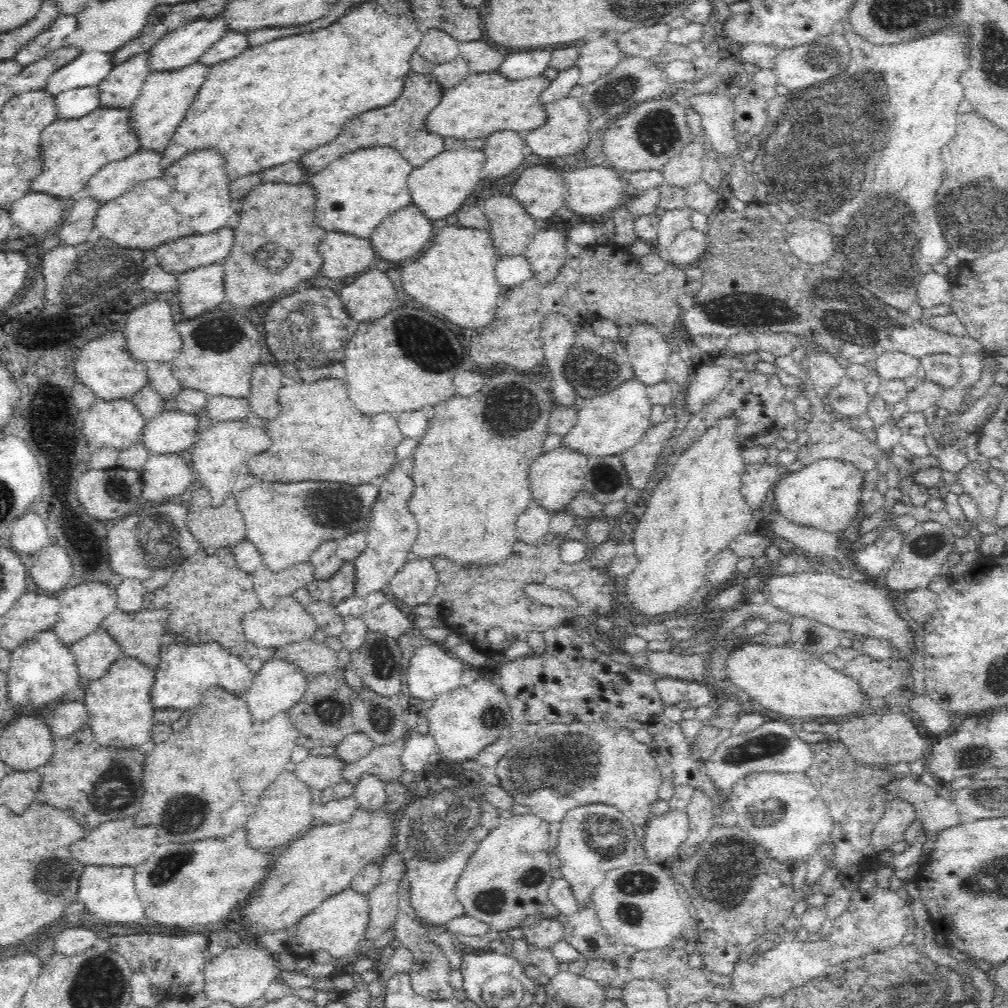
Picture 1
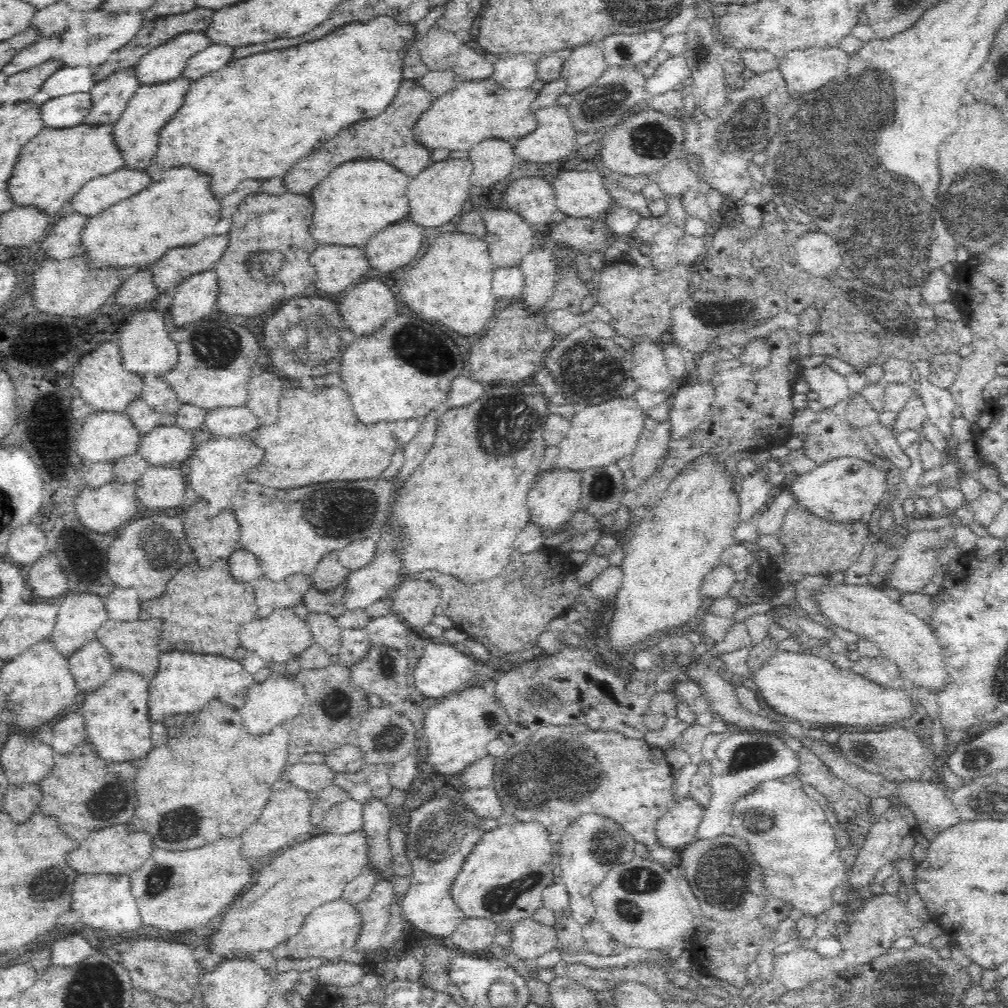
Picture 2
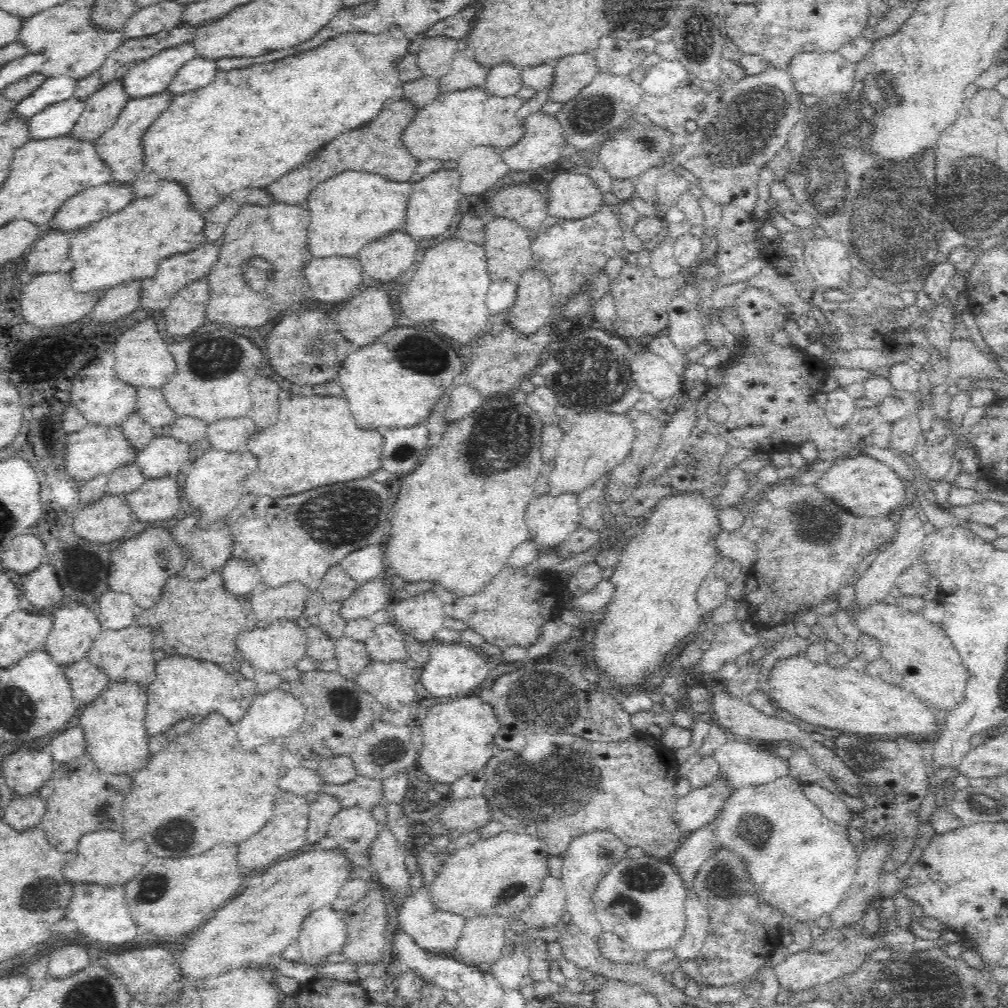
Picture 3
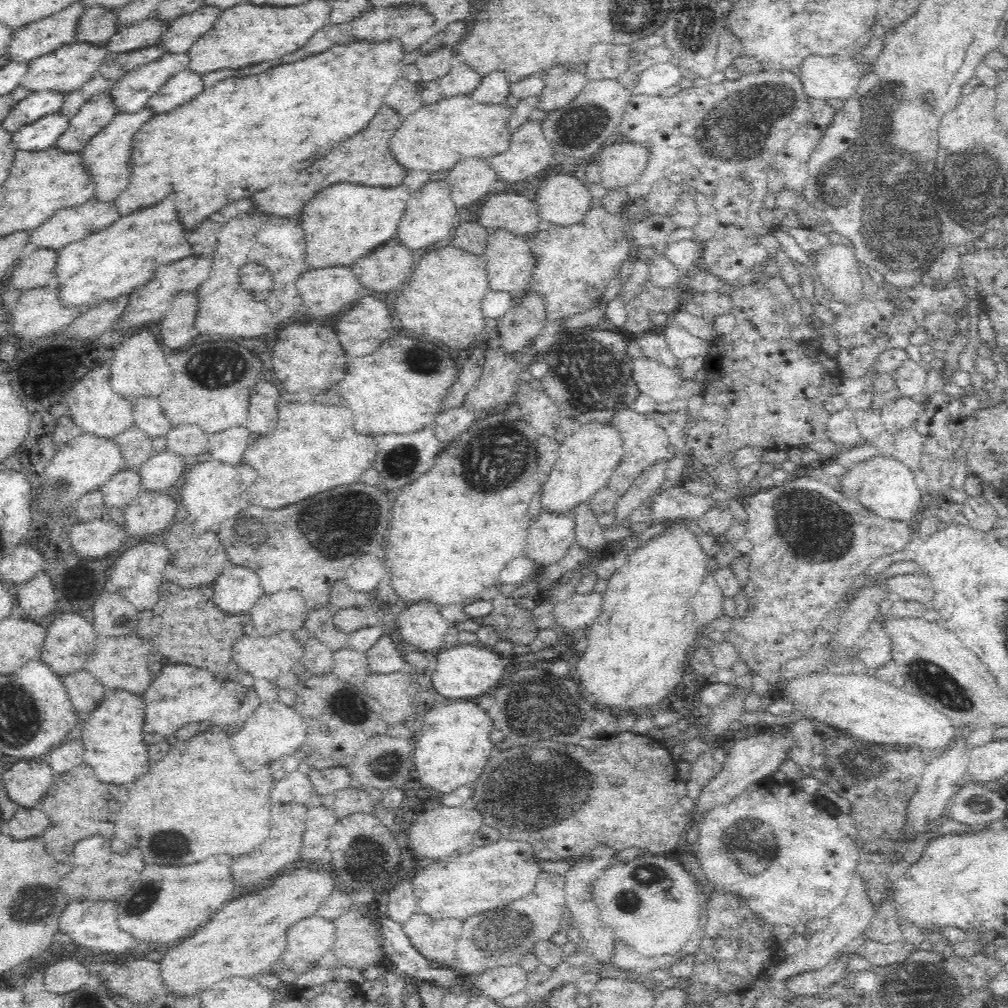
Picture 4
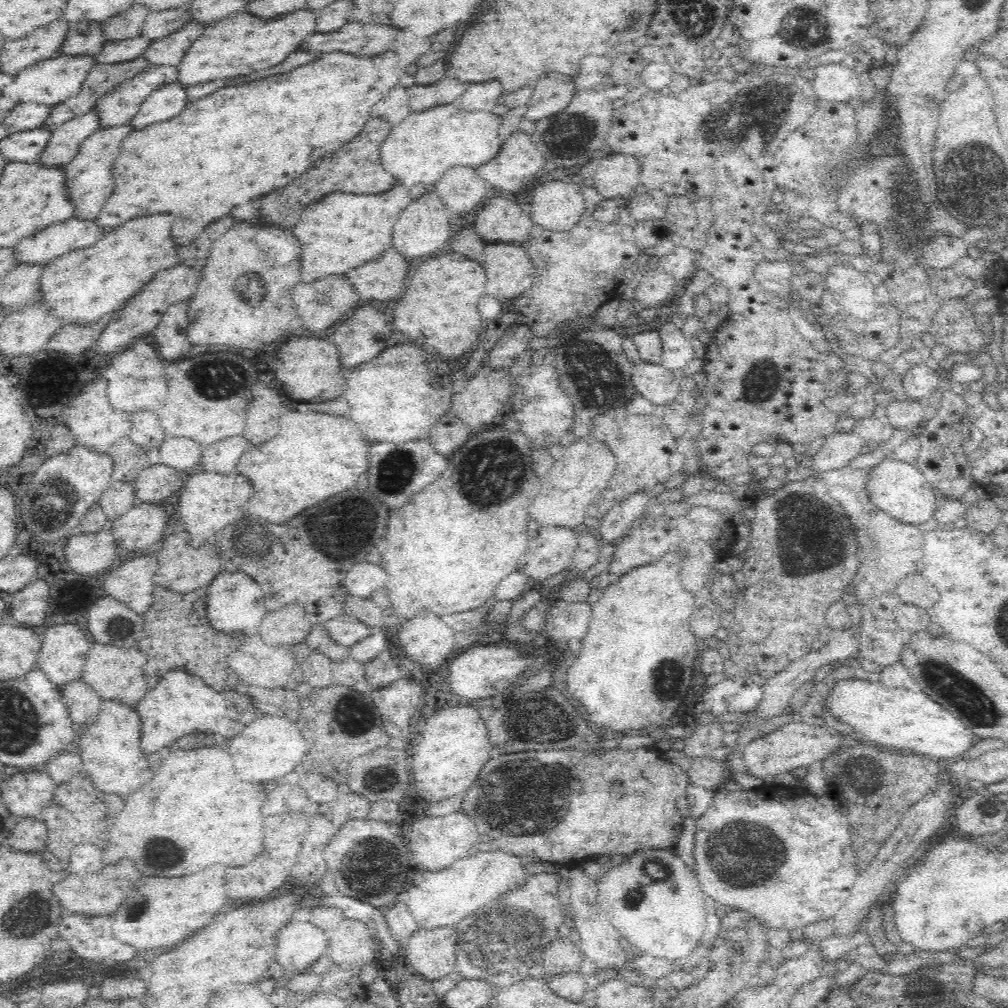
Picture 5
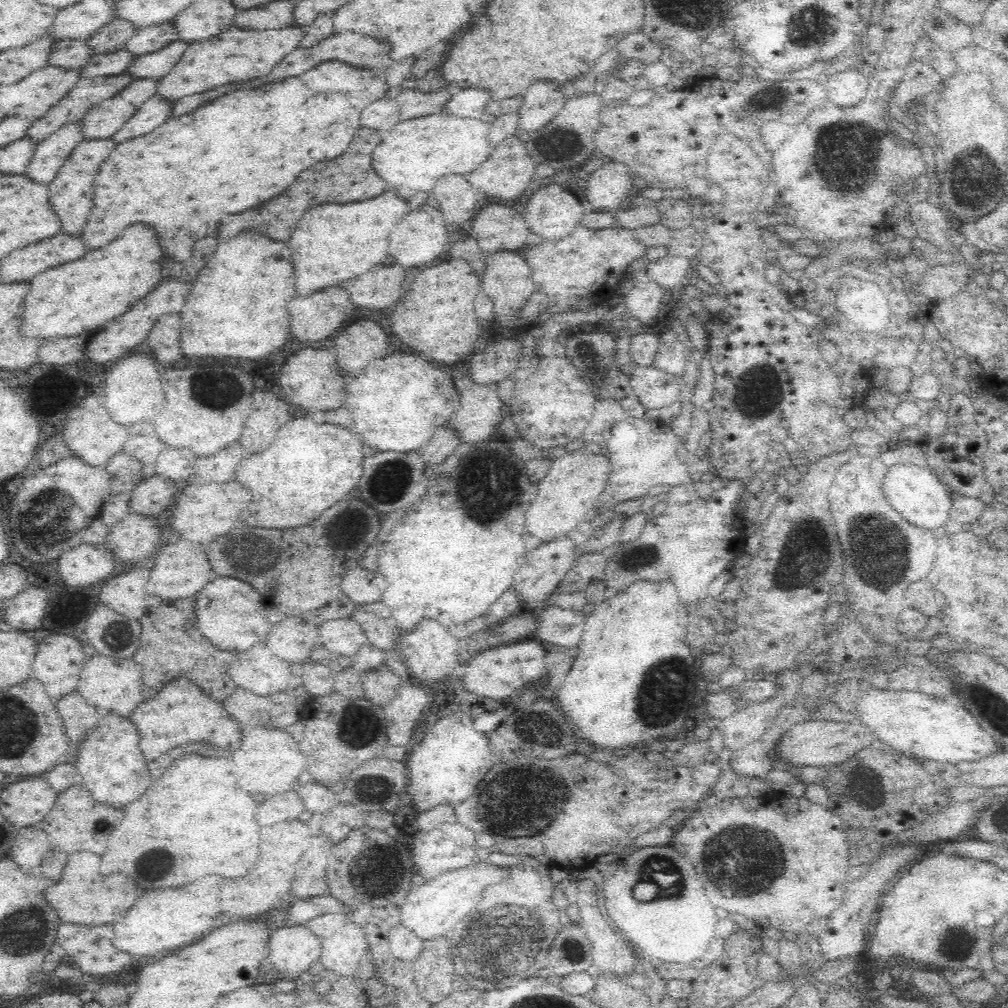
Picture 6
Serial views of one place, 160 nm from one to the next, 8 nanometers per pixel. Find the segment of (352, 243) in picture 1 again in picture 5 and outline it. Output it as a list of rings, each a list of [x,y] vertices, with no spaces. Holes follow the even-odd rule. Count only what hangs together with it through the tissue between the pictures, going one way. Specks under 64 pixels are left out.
[[[326,276],[316,284],[298,284],[292,290],[292,302],[298,318],[310,334],[318,334],[340,322],[350,310],[358,308],[358,296],[344,276]]]

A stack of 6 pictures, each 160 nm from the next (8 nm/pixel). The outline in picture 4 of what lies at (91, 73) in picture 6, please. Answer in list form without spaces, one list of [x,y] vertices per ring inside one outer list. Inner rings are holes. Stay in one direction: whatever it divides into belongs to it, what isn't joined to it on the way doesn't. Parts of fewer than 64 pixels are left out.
[[[152,17],[145,19],[142,23],[126,26],[126,28],[119,29],[108,41],[106,50],[110,54],[124,54],[124,52],[132,52],[138,48],[157,46],[167,26]]]

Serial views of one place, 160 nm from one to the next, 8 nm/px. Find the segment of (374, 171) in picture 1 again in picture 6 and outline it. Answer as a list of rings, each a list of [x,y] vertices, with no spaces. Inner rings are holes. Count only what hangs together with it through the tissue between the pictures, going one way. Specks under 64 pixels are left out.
[[[388,190],[358,206],[316,206],[308,210],[290,238],[290,254],[296,270],[296,292],[300,296],[308,296],[324,290],[326,286],[338,286],[350,278],[370,272],[388,254],[390,228],[394,228],[408,212],[408,204],[398,198],[394,190]]]

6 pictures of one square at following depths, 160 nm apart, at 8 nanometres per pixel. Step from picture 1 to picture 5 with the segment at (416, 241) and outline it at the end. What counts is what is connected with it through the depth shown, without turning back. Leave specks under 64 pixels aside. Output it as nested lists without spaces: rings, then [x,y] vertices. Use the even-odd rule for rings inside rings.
[[[390,248],[376,260],[348,272],[346,276],[362,300],[386,302],[396,298],[406,288],[406,270],[404,256]]]

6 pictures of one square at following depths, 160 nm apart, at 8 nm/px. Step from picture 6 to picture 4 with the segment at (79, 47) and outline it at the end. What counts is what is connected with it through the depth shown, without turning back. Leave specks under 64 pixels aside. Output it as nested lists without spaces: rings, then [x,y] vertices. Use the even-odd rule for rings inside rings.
[[[90,6],[82,11],[75,30],[75,42],[107,46],[108,41],[119,31],[116,10]]]

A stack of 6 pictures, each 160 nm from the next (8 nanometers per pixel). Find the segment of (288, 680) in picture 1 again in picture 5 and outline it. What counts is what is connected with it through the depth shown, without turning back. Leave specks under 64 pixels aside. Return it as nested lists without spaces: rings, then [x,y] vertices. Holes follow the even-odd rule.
[[[264,718],[250,726],[246,726],[232,742],[230,742],[230,754],[234,758],[236,772],[240,780],[244,782],[278,782],[286,774],[290,774],[304,758],[306,754],[306,742],[298,734],[296,724],[290,726],[286,718]],[[280,744],[280,746],[276,746]]]

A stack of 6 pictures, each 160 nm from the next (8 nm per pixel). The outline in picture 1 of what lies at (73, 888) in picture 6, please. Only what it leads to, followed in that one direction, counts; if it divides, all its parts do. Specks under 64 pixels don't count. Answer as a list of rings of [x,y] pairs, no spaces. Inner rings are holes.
[[[134,816],[111,820],[86,832],[86,838],[76,840],[72,844],[72,858],[85,866],[135,868],[156,852],[157,834],[157,828],[152,825],[142,828],[136,826]]]

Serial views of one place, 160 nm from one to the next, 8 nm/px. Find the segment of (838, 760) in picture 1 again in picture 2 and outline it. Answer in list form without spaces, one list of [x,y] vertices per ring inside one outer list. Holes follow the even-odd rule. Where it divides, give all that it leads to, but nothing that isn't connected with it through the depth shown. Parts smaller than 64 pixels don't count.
[[[802,747],[797,753],[799,760],[798,768],[793,774],[803,783],[812,785],[817,792],[826,798],[827,805],[836,814],[836,818],[842,826],[842,830],[848,832],[850,836],[850,845],[858,845],[861,848],[867,832],[876,822],[877,816],[872,813],[870,807],[870,798],[857,788],[850,786],[841,778],[838,778],[827,766],[824,766],[820,759],[807,748]]]

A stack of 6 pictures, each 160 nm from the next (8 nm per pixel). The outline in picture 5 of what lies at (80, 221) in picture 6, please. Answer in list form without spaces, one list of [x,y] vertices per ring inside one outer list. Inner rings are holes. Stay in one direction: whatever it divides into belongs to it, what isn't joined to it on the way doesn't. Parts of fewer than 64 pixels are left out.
[[[129,124],[112,128],[99,128],[80,144],[74,158],[63,167],[63,184],[65,196],[73,206],[73,217],[78,220],[94,220],[104,206],[104,200],[112,194],[112,180],[110,180],[110,166],[120,150],[122,141],[132,132]]]

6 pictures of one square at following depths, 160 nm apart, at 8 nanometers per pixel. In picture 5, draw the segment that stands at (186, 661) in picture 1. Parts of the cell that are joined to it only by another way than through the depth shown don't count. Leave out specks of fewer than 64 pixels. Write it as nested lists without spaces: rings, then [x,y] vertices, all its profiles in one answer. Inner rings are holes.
[[[170,672],[164,680],[146,694],[138,704],[138,714],[142,720],[142,752],[154,754],[178,738],[194,732],[222,734],[224,738],[238,736],[246,724],[252,722],[254,708],[246,696],[236,692],[214,692],[208,688],[199,676],[190,676],[186,672]]]

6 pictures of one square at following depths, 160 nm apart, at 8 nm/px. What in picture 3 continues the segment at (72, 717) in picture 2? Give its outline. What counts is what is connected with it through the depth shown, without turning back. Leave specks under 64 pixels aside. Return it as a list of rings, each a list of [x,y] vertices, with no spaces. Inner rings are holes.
[[[78,724],[64,732],[55,734],[49,742],[48,750],[51,752],[55,765],[68,764],[85,754],[87,744],[82,727]]]

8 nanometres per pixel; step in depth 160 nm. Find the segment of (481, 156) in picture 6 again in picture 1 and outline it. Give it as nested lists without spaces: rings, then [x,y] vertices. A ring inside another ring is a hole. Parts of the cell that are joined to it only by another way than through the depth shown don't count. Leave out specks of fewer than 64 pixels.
[[[499,72],[469,74],[426,116],[425,127],[441,139],[478,140],[504,130],[528,134],[545,123],[544,107],[540,105],[543,90],[551,83],[544,75],[516,82],[506,80]]]

